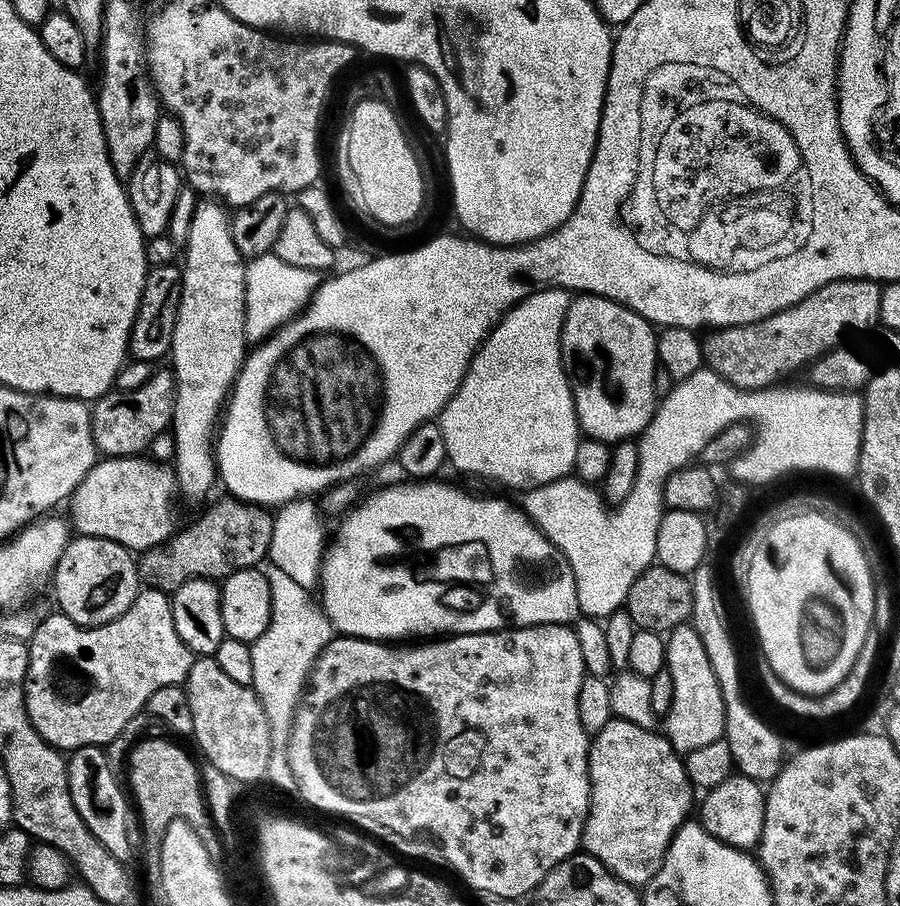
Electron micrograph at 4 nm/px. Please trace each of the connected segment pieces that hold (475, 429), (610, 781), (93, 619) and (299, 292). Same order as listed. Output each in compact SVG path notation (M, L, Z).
M542 288L514 304L495 324L474 354L458 390L439 414L447 463L460 472L497 480L508 488L527 490L573 475L582 439L576 423L572 386L560 357L560 331L570 301L567 288Z
M614 716L612 720L591 739L588 749L588 778L591 782L591 802L588 803L588 814L587 820L583 826L581 847L587 855L598 858L598 860L601 861L611 873L614 873L620 881L624 881L635 888L646 886L649 881L652 880L654 874L661 868L666 850L669 848L669 844L672 841L674 834L681 825L689 819L688 812L691 806L692 809L694 806L694 800L692 804L694 785L689 781L689 776L686 774L683 757L673 749L672 744L663 733L656 733L657 731L654 731L653 729L638 726L638 724L634 724L634 722L626 721Z
M73 535L64 547L62 558L58 558L56 568L50 577L52 592L56 595L59 611L82 628L97 628L108 624L114 618L126 614L126 610L134 602L134 598L142 591L140 575L136 569L137 557L118 542L98 538L97 536Z
M274 254L251 257L244 269L244 328L247 339L252 342L268 339L308 305L321 283L321 273L290 266Z

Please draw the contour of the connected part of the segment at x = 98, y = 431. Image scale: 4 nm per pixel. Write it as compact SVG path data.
M160 370L153 371L150 378L146 378L146 382L142 382L142 386L138 386L138 390L126 390L121 392L119 390L109 390L105 396L98 397L97 400L91 405L90 411L92 414L92 434L94 436L94 442L96 443L97 453L103 454L105 457L109 456L139 456L147 453L152 447L152 443L157 440L158 437L165 435L172 427L172 410L175 404L175 378L171 371Z

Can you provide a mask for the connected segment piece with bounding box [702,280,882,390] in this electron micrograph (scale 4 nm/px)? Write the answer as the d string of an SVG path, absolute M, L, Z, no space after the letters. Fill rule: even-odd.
M835 280L830 282L826 286L822 286L818 290L814 290L806 298L802 298L802 302L798 302L794 306L790 306L786 310L782 310L778 314L770 314L766 318L762 318L758 322L753 324L739 324L738 326L730 326L729 328L718 328L712 331L709 331L707 335L703 337L702 347L704 350L704 364L707 367L711 368L712 371L716 372L725 380L730 382L734 386L739 388L751 388L753 390L759 390L762 388L771 388L773 386L779 385L780 380L783 376L788 376L791 372L796 372L801 368L801 370L807 369L811 365L813 360L818 359L819 356L824 356L834 347L843 345L845 343L844 335L852 336L855 332L864 332L867 333L869 330L867 328L877 327L879 321L879 300L881 285L874 280Z

